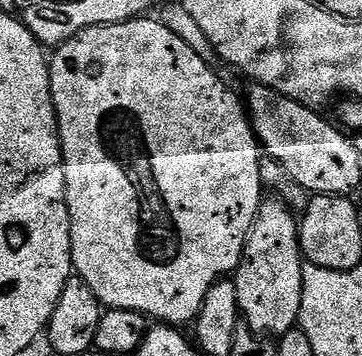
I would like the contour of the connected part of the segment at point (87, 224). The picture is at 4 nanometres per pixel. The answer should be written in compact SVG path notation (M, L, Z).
M133 19L123 21L117 25L95 25L89 29L82 30L78 35L74 35L69 41L63 41L61 45L55 46L51 54L48 70L50 71L50 91L54 99L54 111L58 119L58 131L60 132L60 146L62 147L62 159L64 160L64 174L66 175L66 203L70 211L70 247L72 248L72 267L75 276L81 277L88 284L90 291L100 300L101 306L109 309L125 309L126 311L138 311L149 319L173 327L191 326L196 317L202 311L202 303L210 291L210 287L217 281L235 274L236 268L240 266L240 261L244 258L244 248L248 242L248 236L252 234L252 228L256 222L256 217L260 213L260 202L265 200L264 181L260 178L260 157L262 150L260 142L256 140L256 132L252 129L252 122L248 120L246 106L236 93L219 77L217 70L207 66L198 56L193 48L174 35L173 31L168 30L159 19L144 21L148 19Z

